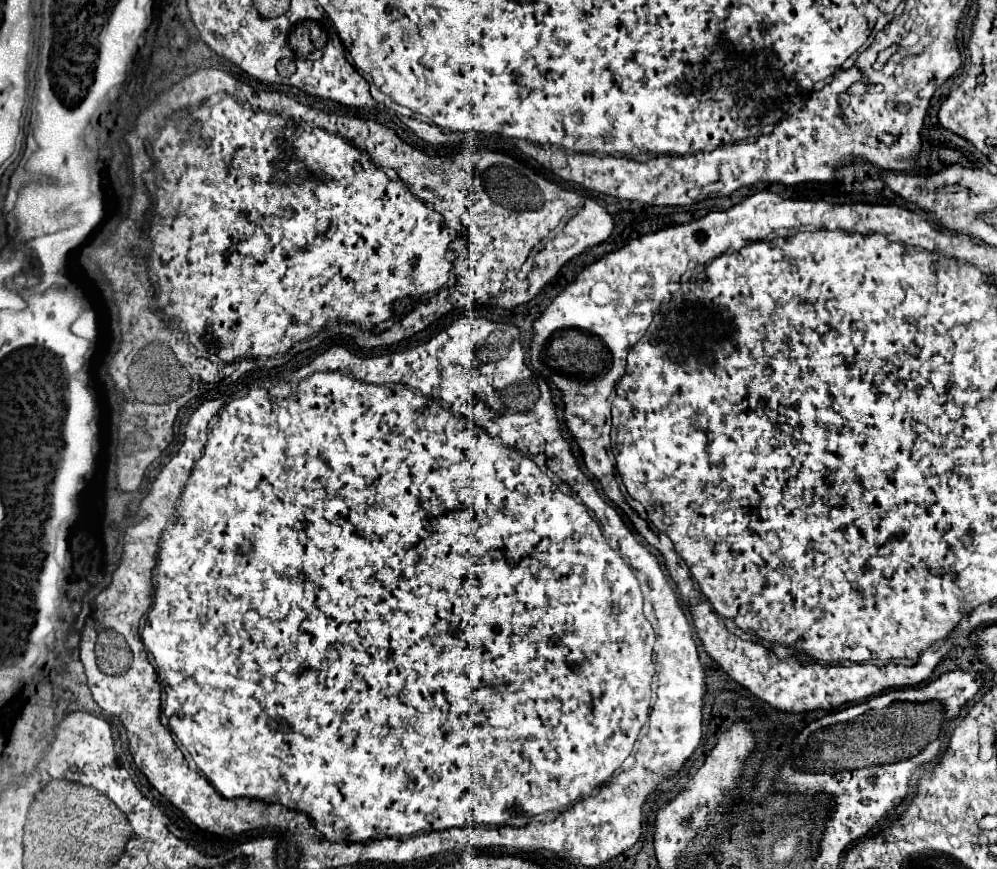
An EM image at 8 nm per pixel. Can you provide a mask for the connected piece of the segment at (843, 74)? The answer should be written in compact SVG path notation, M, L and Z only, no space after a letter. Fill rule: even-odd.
M852 67L850 71L838 71L836 73L836 89L840 89L840 91L846 91L854 81L858 81L858 79L862 79L862 77L858 77L858 73L860 73L860 69L856 69L856 67Z

